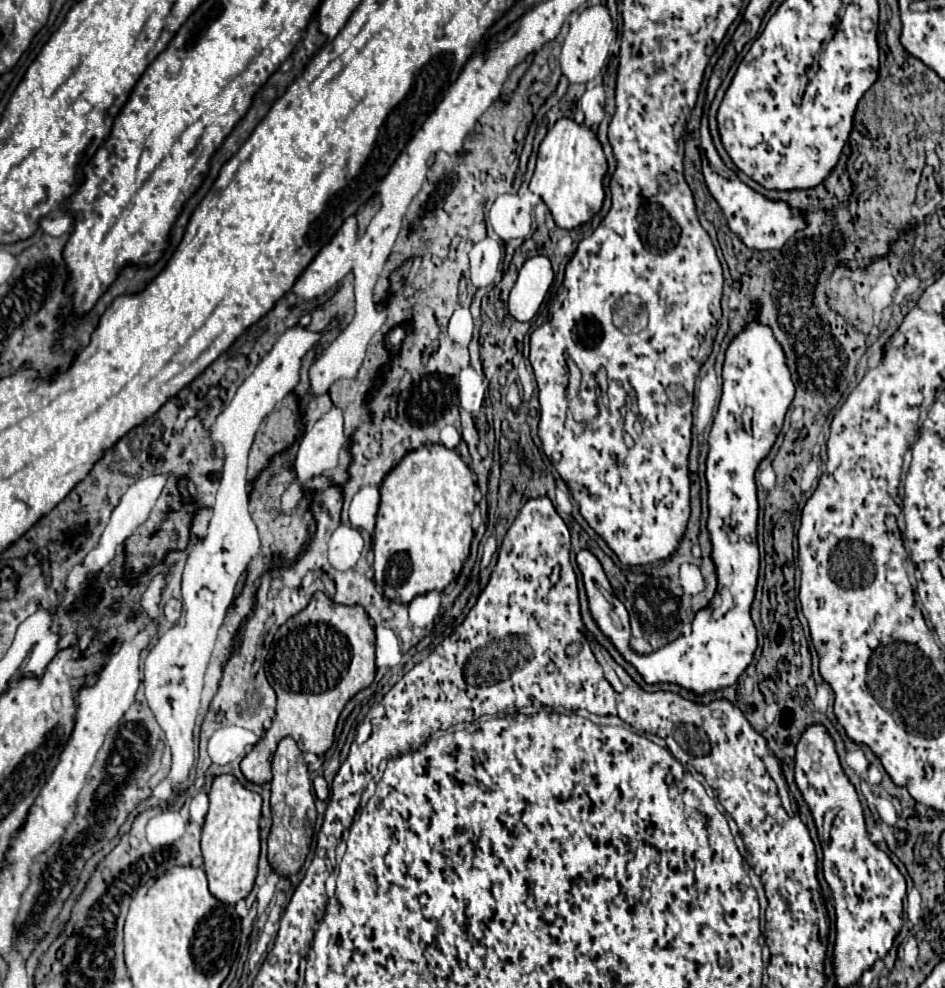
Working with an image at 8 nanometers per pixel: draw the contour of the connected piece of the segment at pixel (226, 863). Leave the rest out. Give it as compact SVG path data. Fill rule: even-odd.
M218 775L212 781L210 809L202 827L202 857L210 893L224 903L238 903L254 887L260 857L260 807L262 797L248 791L234 775Z

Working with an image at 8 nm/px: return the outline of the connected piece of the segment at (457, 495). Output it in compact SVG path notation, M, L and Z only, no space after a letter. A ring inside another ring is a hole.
M428 443L422 449L410 451L404 455L400 465L392 469L380 487L380 507L378 521L372 535L372 551L374 551L374 583L382 587L384 597L396 603L410 603L414 597L424 595L428 591L442 591L450 585L464 561L470 553L472 543L472 513L476 509L474 503L476 481L474 473L460 459L456 451L446 449L440 443Z

